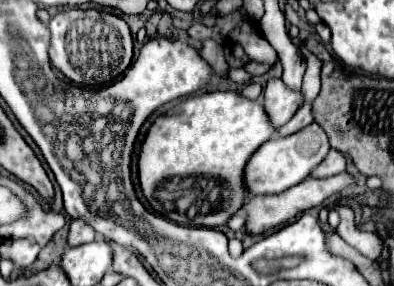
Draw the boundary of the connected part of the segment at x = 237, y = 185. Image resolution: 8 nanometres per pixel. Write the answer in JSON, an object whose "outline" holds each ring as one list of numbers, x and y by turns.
{"outline":[[234,91,188,97,156,117,148,129,138,159,142,193,158,215,166,215,178,225,222,227,248,199,244,183,248,159,274,133,260,101,250,101]]}

